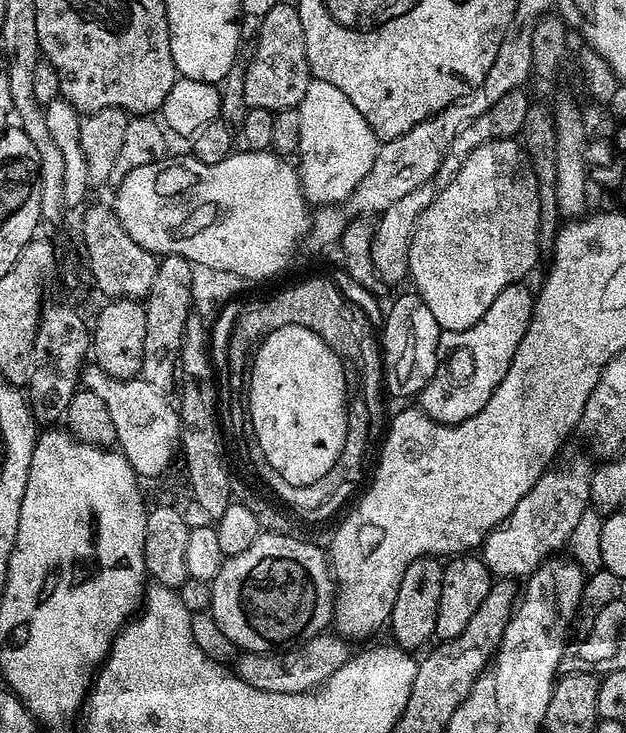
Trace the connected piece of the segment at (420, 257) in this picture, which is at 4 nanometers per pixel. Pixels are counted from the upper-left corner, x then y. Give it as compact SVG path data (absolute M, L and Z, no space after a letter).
M519 139L491 140L462 162L462 170L454 174L450 186L418 218L408 251L408 276L416 295L430 306L440 329L457 332L474 326L506 286L521 283L535 266L540 251L538 182L529 156Z

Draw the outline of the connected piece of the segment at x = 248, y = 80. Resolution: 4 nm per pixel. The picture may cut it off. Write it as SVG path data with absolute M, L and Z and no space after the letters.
M277 2L274 10L259 17L256 49L246 60L244 69L244 100L249 108L265 108L272 113L286 108L299 109L302 98L314 77L306 58L306 38L302 34L300 9L295 3Z

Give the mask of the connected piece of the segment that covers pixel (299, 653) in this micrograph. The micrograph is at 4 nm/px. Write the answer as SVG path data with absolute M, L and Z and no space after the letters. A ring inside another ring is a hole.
M321 634L283 652L246 652L237 655L234 671L242 682L274 694L302 694L327 684L328 679L350 659L349 641L339 635ZM236 664L236 665L235 665Z

